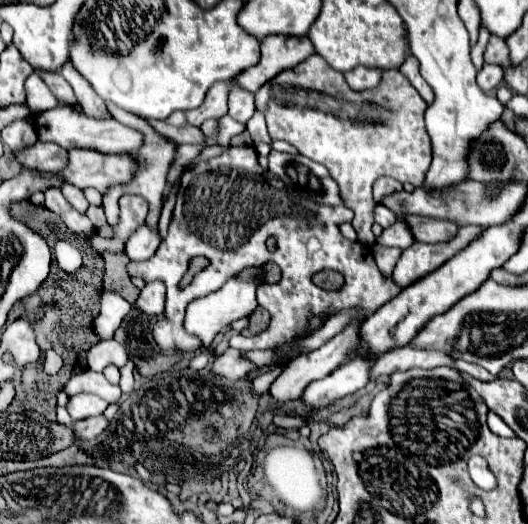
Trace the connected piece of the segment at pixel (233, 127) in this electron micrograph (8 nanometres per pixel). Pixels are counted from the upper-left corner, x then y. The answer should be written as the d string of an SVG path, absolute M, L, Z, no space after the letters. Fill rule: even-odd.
M224 116L224 118L220 120L220 130L218 130L218 134L206 138L206 144L204 144L204 146L212 146L212 144L224 144L224 146L228 146L228 144L230 144L230 138L236 136L236 134L240 134L242 130L244 130L244 126L240 126L238 122L232 122L228 116Z

